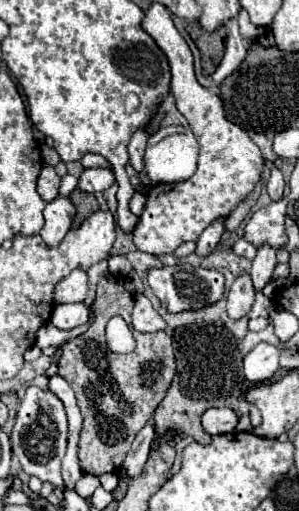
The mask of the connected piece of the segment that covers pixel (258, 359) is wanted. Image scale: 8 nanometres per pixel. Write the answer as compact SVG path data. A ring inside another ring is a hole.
M260 342L244 358L244 374L246 374L246 378L250 382L254 382L254 384L270 380L276 374L276 370L280 368L278 366L278 354L280 354L280 350L276 346Z

